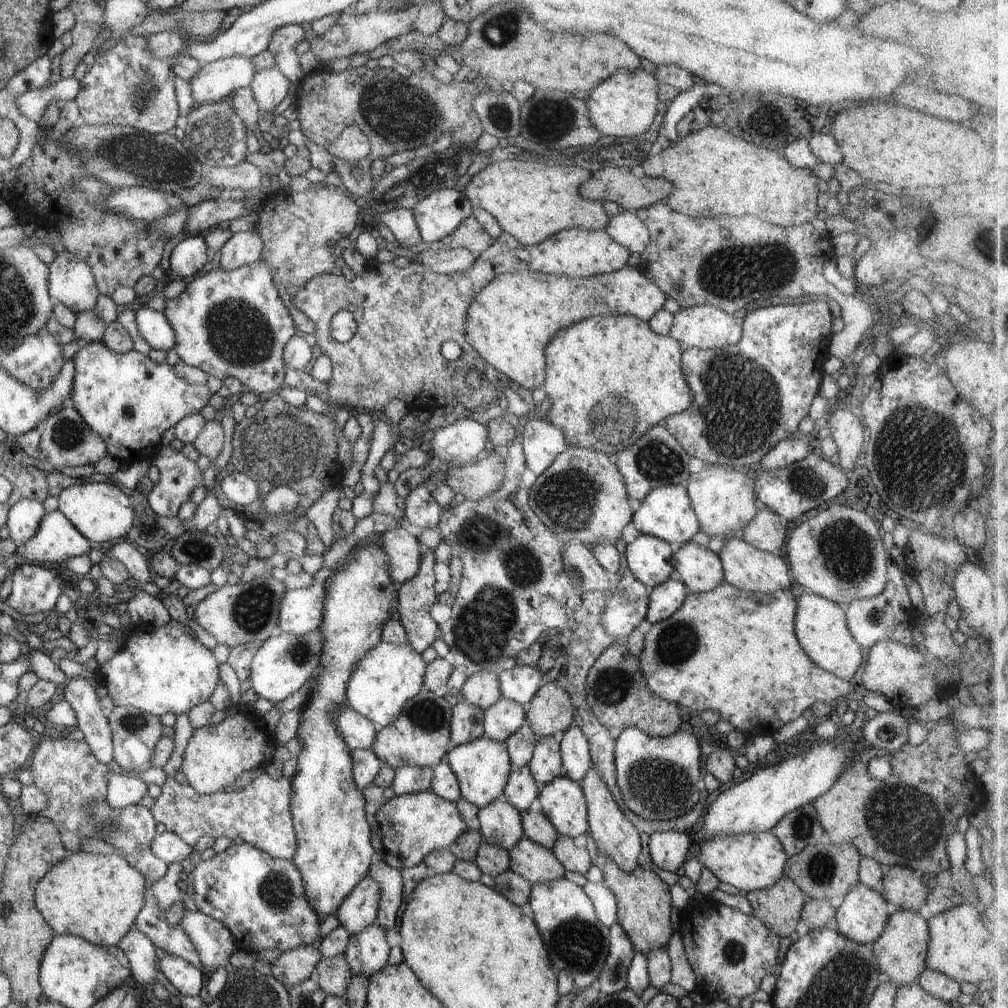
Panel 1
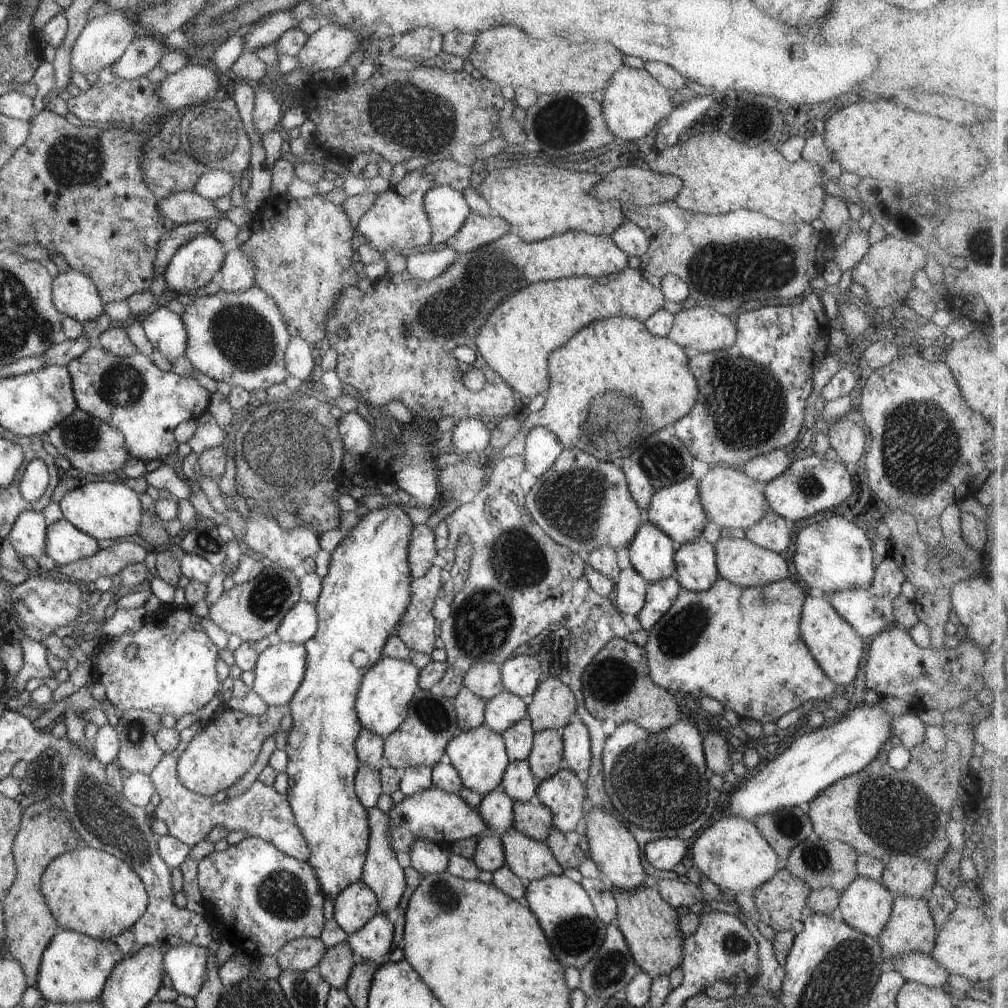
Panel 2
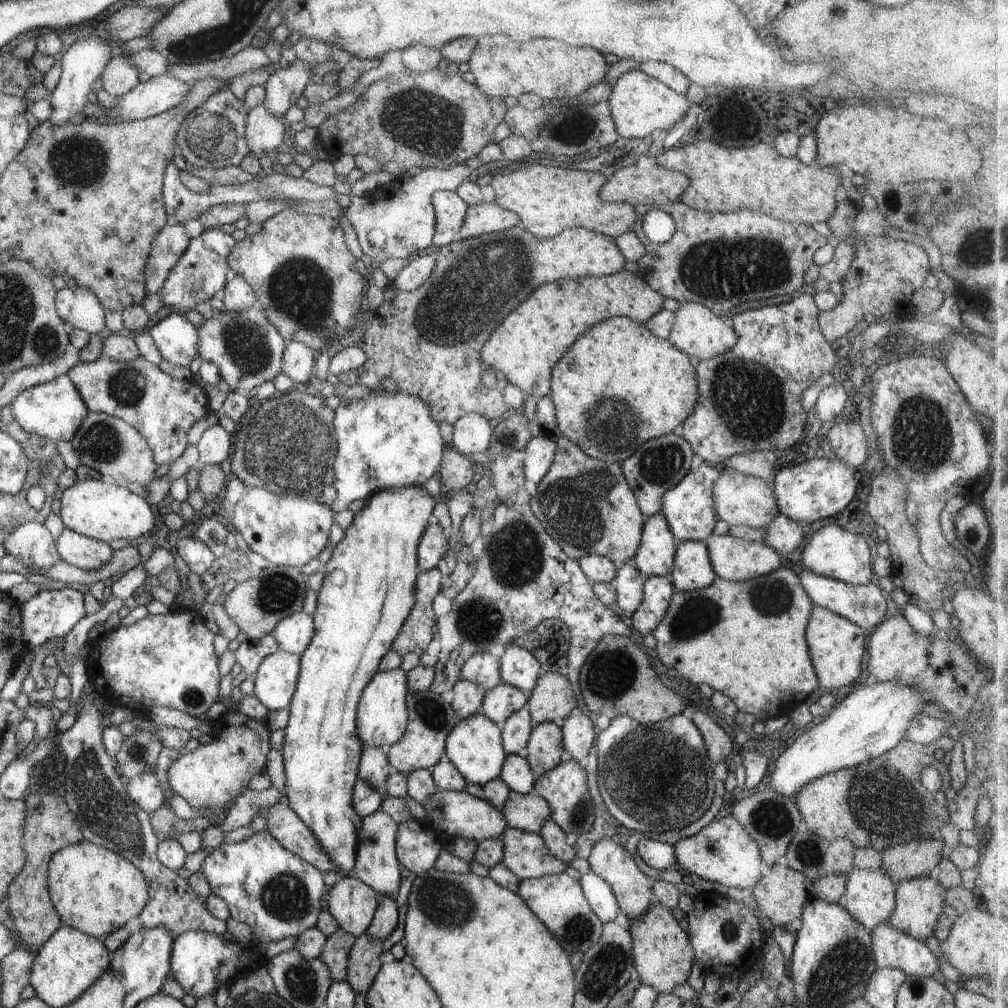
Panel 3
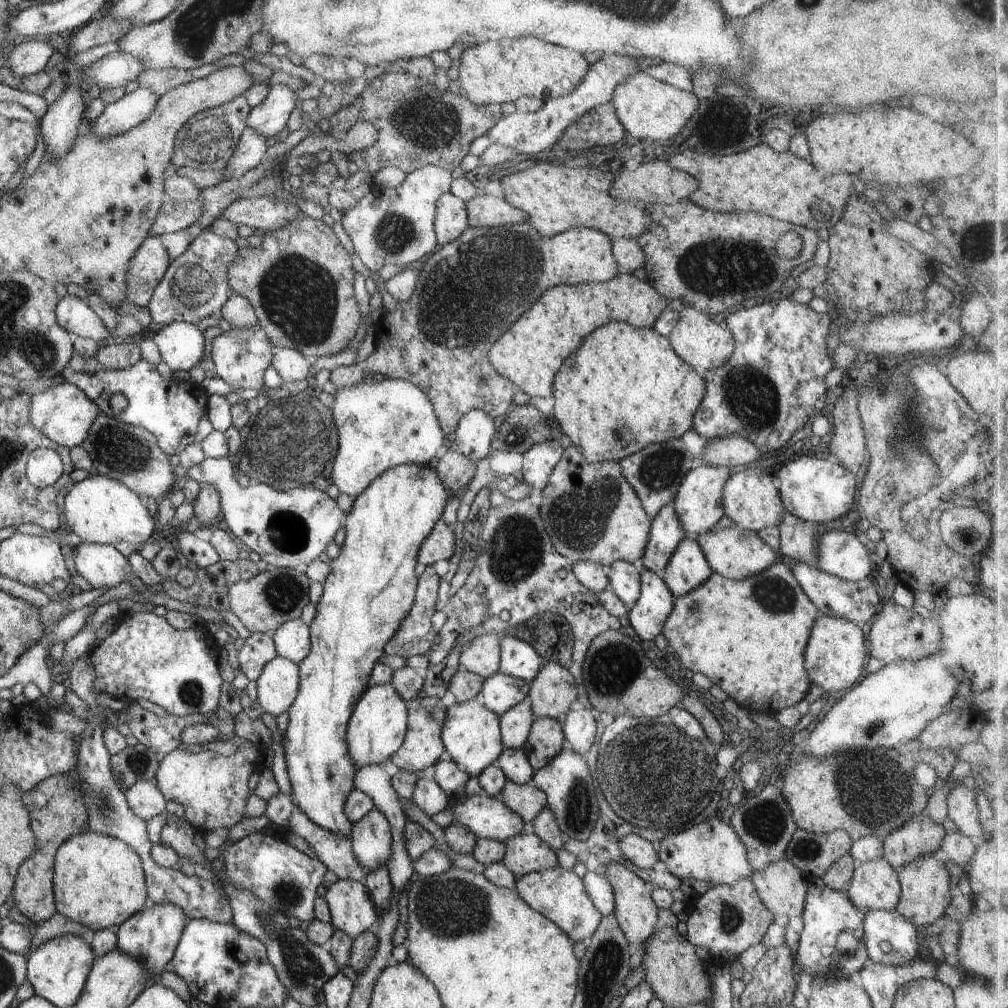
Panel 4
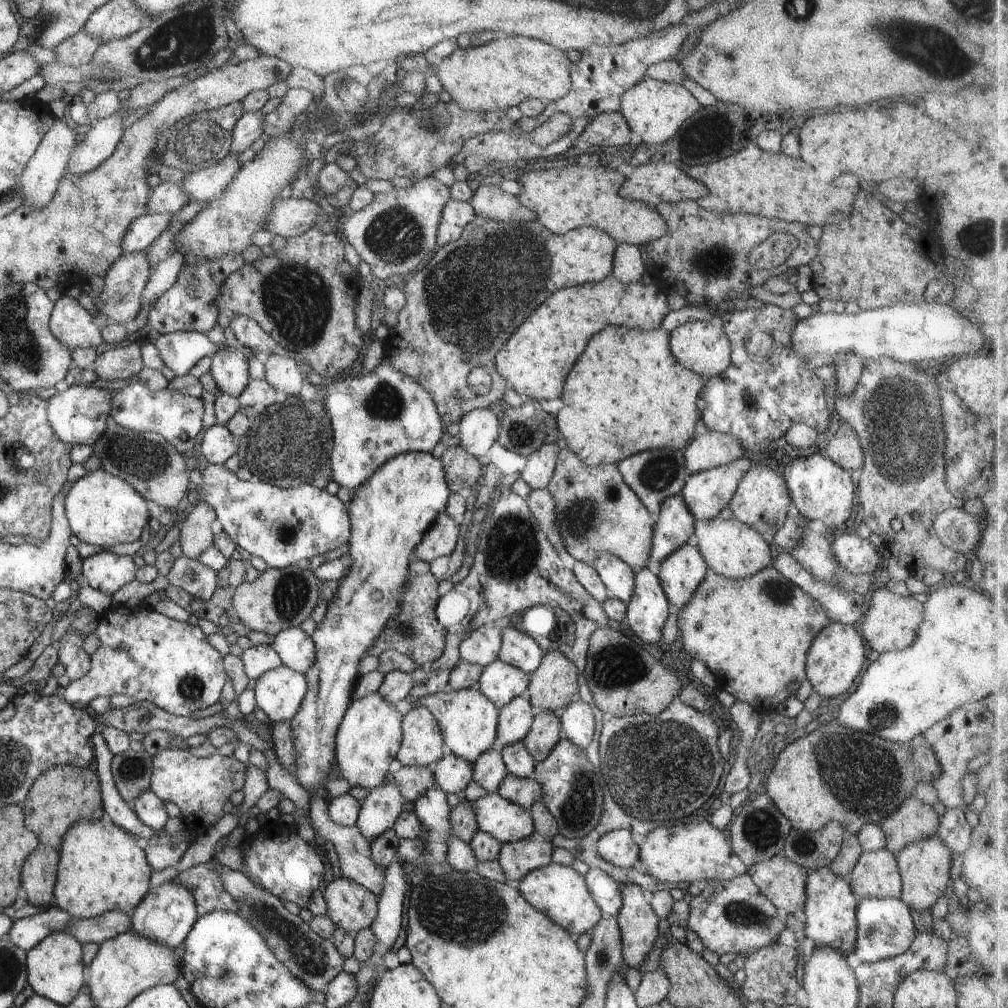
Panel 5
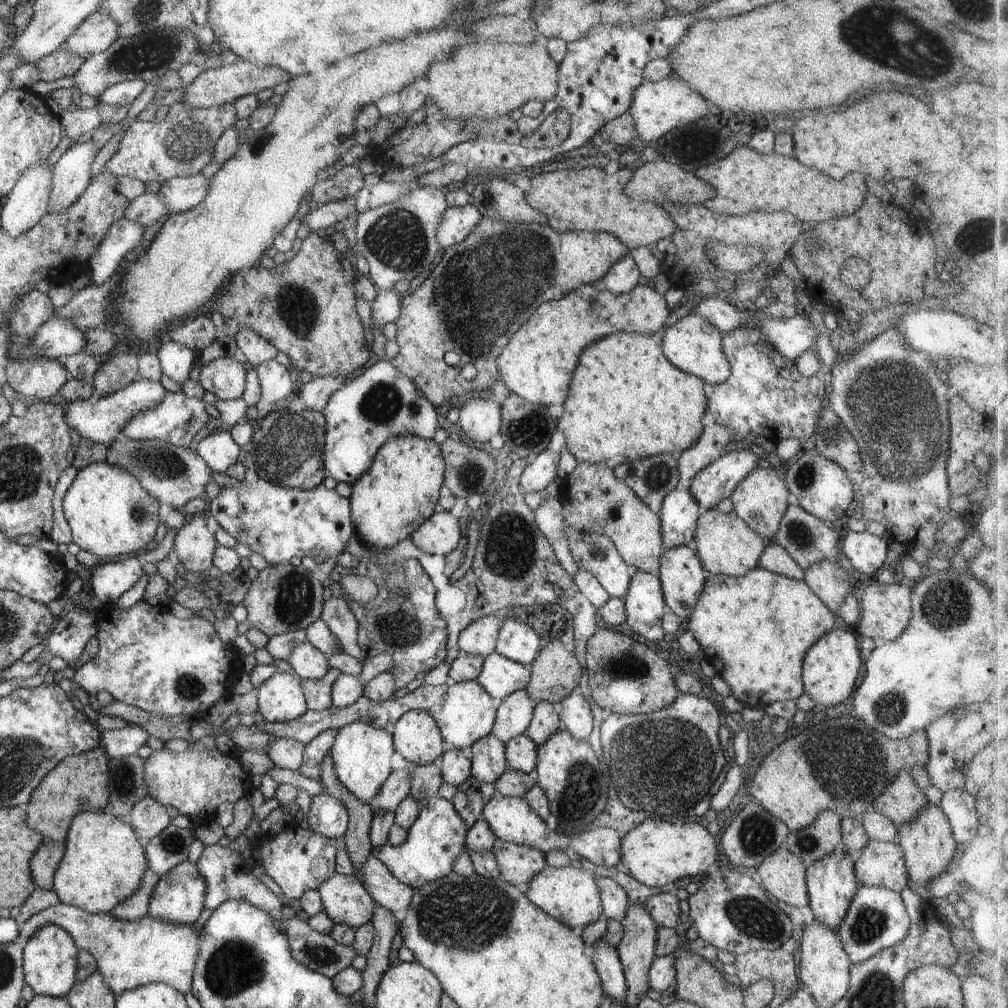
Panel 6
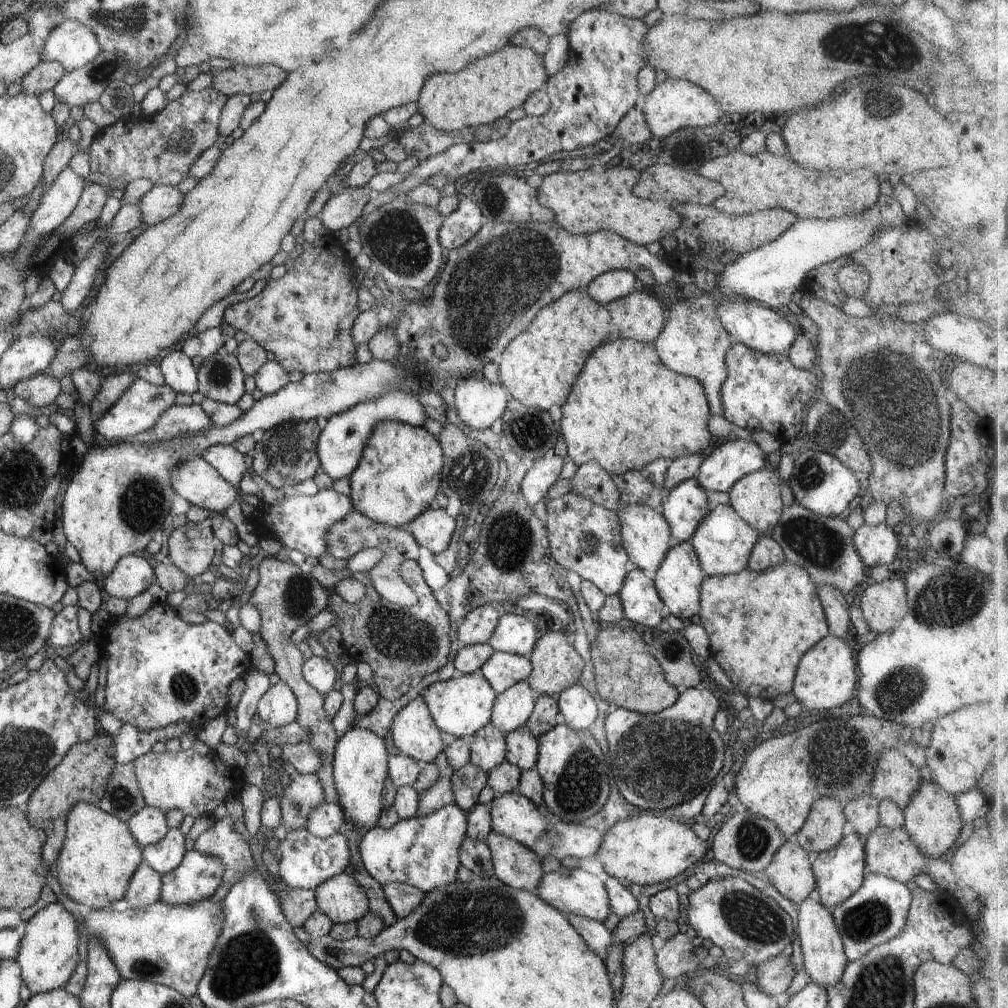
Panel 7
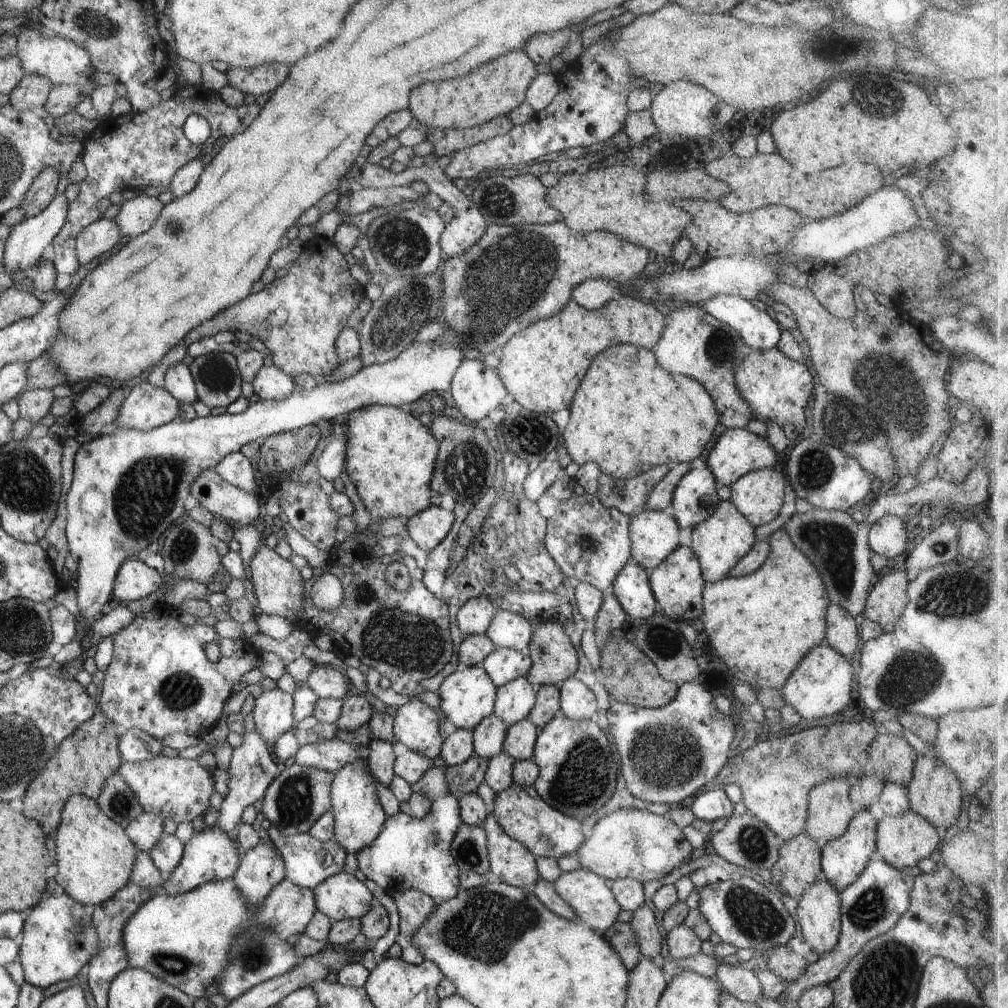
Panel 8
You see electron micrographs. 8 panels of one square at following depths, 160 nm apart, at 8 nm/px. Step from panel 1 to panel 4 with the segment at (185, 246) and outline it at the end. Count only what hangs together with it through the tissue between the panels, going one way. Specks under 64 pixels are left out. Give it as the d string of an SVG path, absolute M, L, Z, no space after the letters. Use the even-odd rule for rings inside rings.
M206 228L188 246L188 250L175 258L164 274L162 280L148 304L150 316L158 326L168 326L172 322L188 322L197 325L206 316L219 314L222 306L232 296L232 288L228 284L228 266L234 262L238 247L232 240L216 236Z

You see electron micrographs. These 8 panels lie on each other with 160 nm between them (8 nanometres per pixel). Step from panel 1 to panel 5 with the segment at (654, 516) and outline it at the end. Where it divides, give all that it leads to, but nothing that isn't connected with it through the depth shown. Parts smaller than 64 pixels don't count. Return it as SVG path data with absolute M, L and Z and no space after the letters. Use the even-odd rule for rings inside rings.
M746 455L725 465L690 475L681 490L682 498L697 520L716 518L728 506L742 477L756 462Z

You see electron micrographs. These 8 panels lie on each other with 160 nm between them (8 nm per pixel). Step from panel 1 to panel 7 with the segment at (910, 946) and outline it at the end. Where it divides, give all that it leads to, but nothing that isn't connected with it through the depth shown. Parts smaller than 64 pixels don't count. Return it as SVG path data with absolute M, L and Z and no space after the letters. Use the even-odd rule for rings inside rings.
M922 781L920 788L912 794L912 800L904 808L903 814L904 830L908 832L908 836L912 836L918 850L926 856L928 861L941 858L947 850L952 848L964 825L954 795L948 794L934 782L928 784Z

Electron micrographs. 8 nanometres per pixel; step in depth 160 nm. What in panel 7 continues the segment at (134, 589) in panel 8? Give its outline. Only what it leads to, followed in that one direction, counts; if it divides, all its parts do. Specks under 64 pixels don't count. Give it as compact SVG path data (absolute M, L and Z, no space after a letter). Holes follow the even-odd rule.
M129 555L118 560L117 567L102 580L102 589L110 597L129 600L142 594L156 580L156 570L145 555Z

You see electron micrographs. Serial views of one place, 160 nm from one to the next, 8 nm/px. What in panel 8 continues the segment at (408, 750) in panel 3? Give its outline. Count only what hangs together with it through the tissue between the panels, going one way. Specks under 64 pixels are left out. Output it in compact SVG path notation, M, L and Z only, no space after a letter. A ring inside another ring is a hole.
M418 697L398 707L393 719L393 733L397 742L406 744L410 751L416 751L434 760L441 753L444 742L440 734L440 714Z

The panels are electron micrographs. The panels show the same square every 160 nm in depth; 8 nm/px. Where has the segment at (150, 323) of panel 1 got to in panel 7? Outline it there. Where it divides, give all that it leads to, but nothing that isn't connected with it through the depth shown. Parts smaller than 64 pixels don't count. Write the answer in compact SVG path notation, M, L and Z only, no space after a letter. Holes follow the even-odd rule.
M172 349L172 352L158 363L165 385L176 393L195 394L197 388L197 373L192 360L182 353L182 350Z

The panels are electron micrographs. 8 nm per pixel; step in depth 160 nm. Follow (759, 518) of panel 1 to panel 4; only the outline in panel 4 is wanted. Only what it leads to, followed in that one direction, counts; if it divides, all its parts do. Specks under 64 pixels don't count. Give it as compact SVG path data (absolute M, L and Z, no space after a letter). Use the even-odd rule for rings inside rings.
M784 514L778 524L780 536L780 555L788 556L794 562L818 565L818 536L814 532L814 523L800 520L792 514Z

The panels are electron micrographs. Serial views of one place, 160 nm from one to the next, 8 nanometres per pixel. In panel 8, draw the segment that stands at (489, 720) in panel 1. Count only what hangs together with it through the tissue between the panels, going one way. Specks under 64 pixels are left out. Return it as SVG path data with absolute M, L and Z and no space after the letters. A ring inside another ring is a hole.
M496 647L482 660L482 668L497 688L515 678L526 677L531 664L530 655L510 647Z

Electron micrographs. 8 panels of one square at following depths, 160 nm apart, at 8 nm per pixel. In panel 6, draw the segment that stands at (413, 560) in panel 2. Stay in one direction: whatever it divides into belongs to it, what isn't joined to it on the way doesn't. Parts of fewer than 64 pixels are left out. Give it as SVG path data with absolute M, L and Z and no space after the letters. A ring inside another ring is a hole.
M450 511L432 513L410 536L410 541L428 554L452 552L460 542L460 524Z

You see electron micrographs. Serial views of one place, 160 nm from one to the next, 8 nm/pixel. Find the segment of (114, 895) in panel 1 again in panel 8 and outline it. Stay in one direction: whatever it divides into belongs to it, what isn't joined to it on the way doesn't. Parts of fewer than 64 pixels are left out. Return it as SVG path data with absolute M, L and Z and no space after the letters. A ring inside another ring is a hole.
M82 794L72 795L62 809L61 823L56 827L54 834L56 856L58 857L56 866L58 872L54 878L62 886L64 892L80 904L97 905L104 903L132 880L134 858L137 858L134 843L130 840L125 828L110 820L94 799Z

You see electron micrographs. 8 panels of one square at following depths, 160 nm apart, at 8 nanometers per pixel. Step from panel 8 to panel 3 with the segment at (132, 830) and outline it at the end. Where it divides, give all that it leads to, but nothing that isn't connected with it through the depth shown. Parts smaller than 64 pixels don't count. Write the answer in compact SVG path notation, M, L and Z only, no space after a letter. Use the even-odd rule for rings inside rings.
M156 773L137 775L127 781L128 794L146 813L158 810L166 800L164 789Z

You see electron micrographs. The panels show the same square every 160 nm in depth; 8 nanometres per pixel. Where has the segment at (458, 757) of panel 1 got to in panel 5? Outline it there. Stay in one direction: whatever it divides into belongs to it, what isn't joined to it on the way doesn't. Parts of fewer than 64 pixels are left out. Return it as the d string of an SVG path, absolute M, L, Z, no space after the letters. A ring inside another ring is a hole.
M478 683L467 689L427 694L413 701L404 699L394 706L401 712L402 716L410 712L414 707L426 706L428 710L431 710L433 717L438 722L443 743L450 748L451 754L462 757L472 764L482 752L488 751L494 746L499 709L480 692Z

